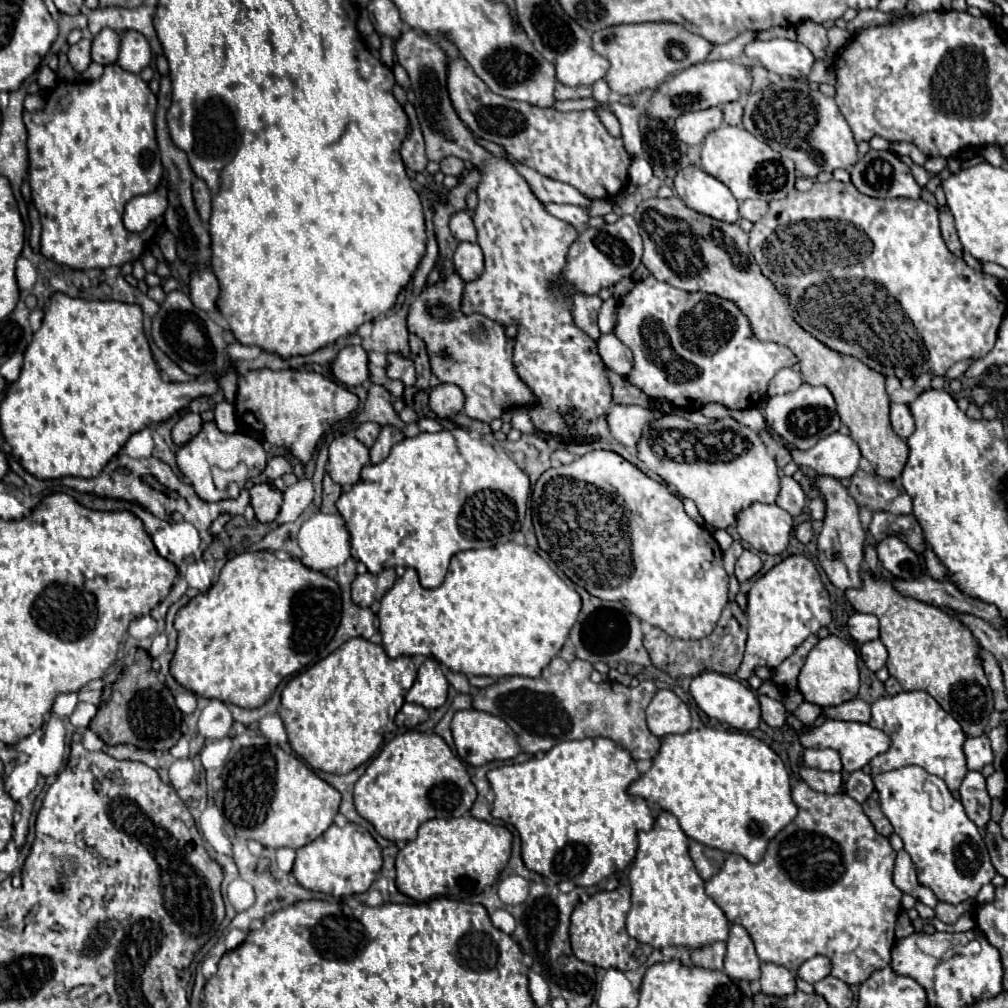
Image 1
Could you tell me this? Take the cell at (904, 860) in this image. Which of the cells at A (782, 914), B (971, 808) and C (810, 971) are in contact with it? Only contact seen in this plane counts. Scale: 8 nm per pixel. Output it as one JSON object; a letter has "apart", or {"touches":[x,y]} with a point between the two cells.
{"A":{"touches":[893,872]},"B":"apart","C":"apart"}

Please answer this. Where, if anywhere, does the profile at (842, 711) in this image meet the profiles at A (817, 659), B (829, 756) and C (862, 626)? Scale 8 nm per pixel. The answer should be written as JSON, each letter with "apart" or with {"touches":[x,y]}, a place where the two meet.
{"A":{"touches":[840,703]},"B":"apart","C":"apart"}

